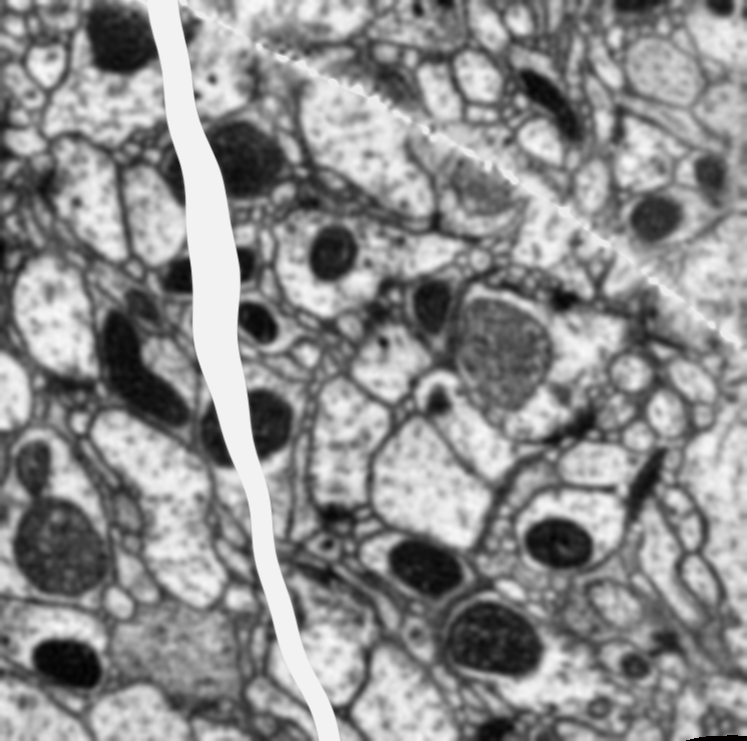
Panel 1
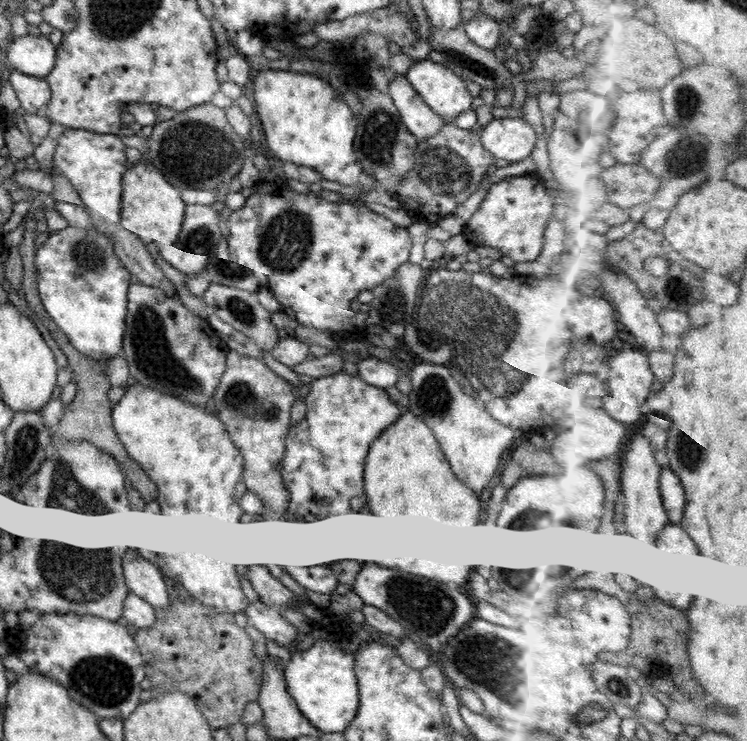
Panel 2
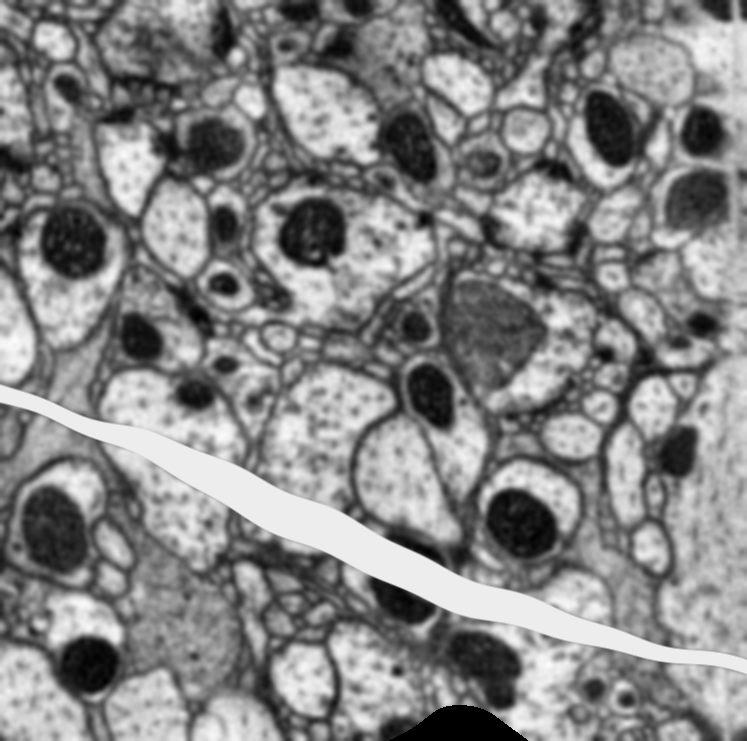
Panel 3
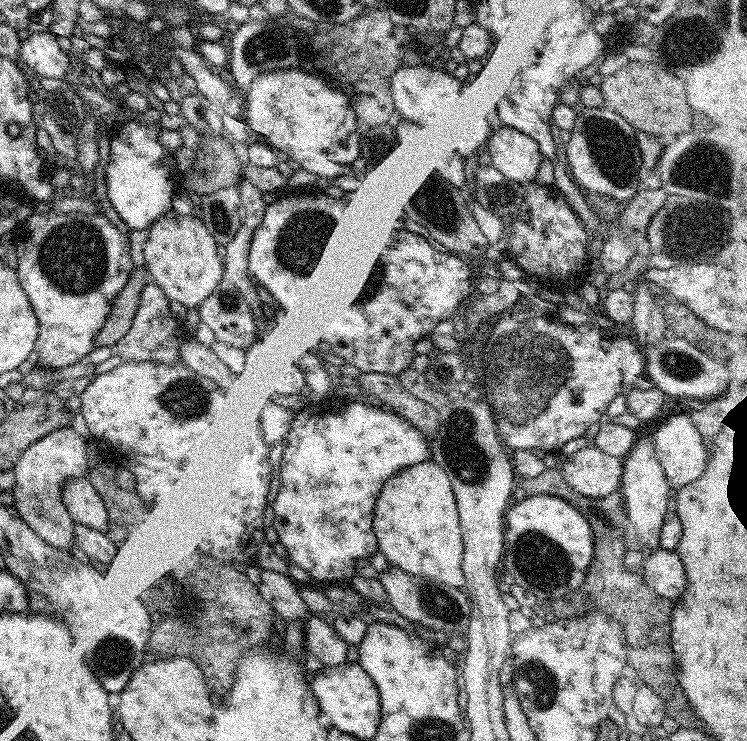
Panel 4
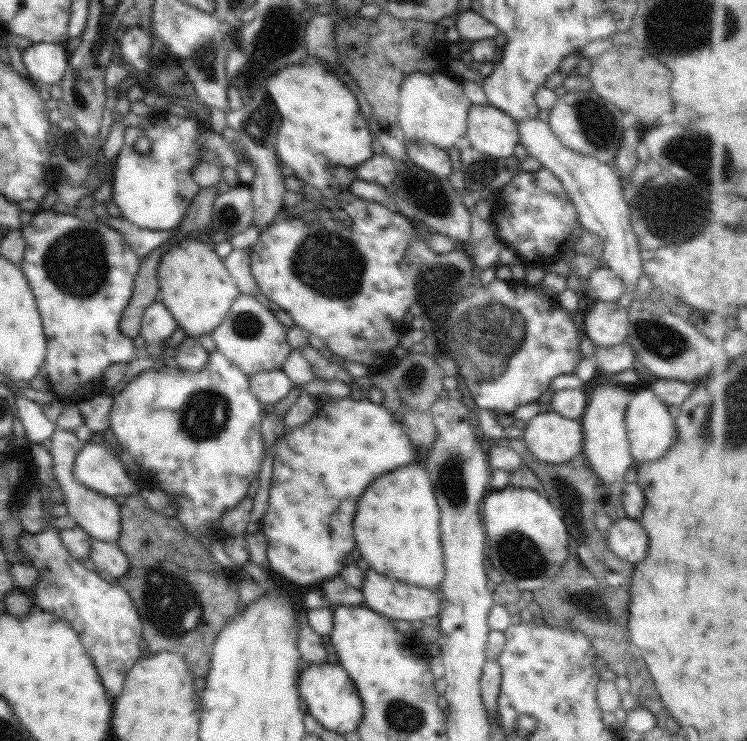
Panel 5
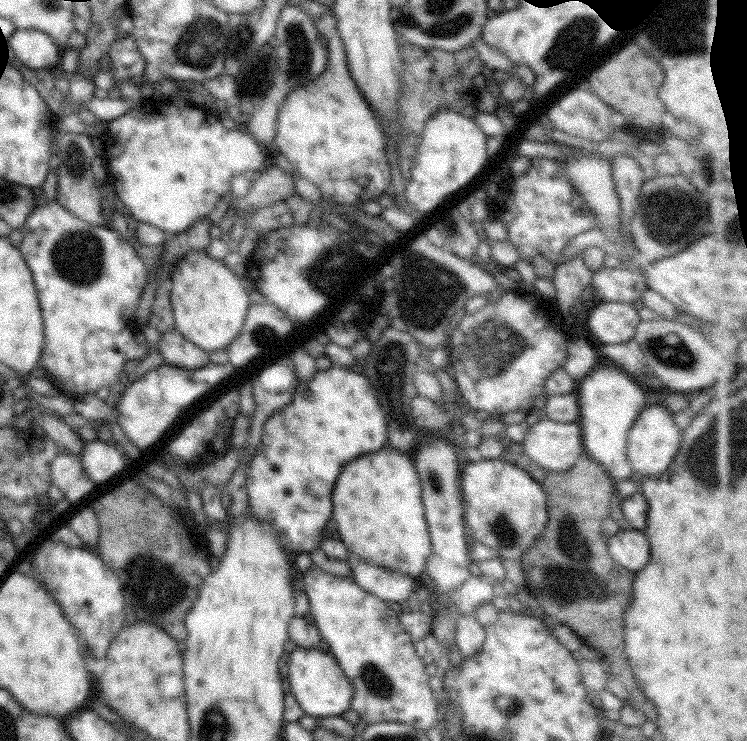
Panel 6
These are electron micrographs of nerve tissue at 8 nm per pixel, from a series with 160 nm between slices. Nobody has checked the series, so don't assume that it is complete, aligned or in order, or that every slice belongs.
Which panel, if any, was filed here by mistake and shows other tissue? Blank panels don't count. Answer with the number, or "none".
none

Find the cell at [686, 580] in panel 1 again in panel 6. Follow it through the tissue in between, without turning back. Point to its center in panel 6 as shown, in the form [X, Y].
[629, 549]

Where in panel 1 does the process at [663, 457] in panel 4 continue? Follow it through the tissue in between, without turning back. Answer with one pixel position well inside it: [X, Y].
[666, 414]

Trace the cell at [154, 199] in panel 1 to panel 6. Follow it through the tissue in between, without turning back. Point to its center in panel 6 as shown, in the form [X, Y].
[209, 302]

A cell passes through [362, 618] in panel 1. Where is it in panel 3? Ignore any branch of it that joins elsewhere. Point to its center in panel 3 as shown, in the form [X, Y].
[299, 674]

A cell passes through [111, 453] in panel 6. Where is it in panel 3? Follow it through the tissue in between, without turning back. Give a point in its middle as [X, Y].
[49, 523]

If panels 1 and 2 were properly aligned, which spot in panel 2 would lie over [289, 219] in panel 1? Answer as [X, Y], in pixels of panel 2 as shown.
[242, 209]

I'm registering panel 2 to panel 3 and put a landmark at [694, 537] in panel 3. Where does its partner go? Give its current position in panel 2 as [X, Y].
[710, 531]

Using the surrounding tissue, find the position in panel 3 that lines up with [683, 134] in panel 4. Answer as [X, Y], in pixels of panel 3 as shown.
[683, 108]

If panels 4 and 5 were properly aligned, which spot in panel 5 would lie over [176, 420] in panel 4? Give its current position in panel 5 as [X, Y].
[196, 443]

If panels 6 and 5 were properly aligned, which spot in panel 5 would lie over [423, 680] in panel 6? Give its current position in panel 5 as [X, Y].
[440, 702]

